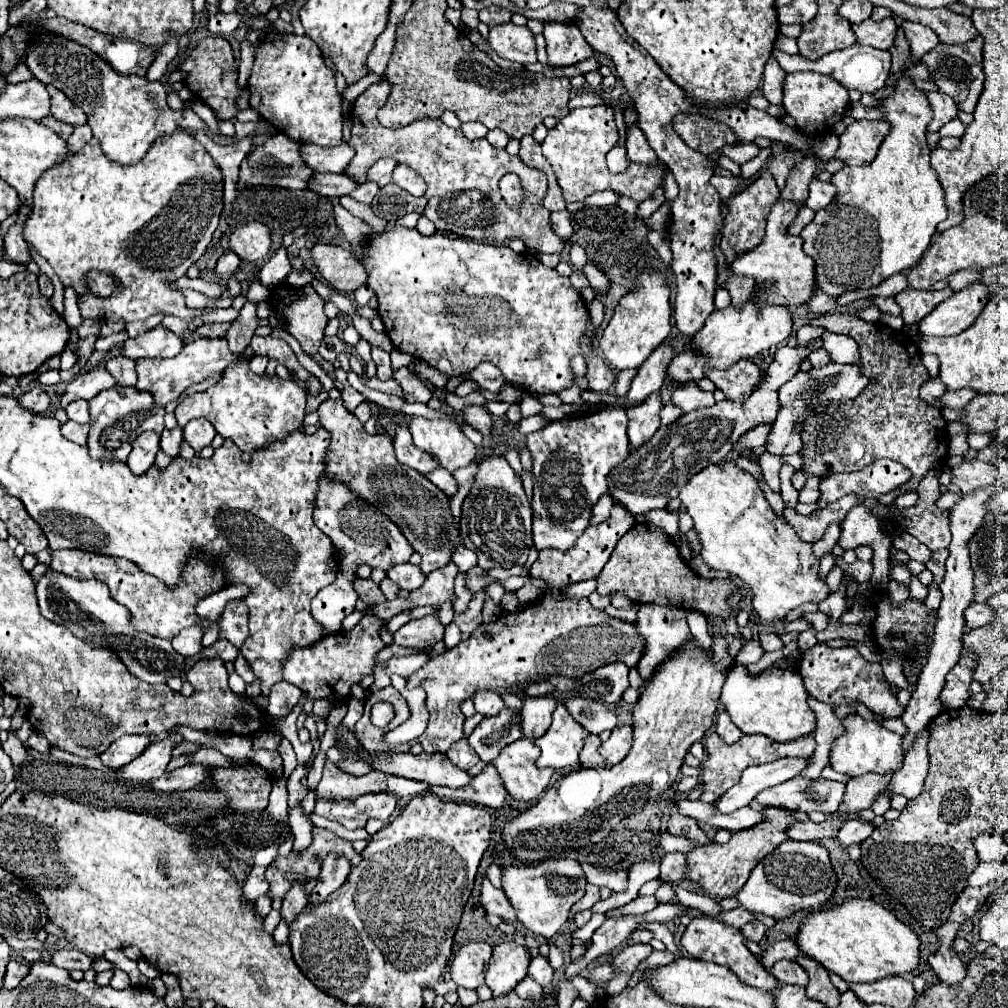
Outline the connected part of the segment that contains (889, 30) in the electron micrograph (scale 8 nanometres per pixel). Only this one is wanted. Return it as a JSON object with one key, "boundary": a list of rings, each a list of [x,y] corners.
{"boundary":[[[886,18],[886,20],[864,20],[862,24],[856,24],[852,26],[856,38],[860,44],[868,44],[868,46],[874,46],[874,48],[890,48],[894,38],[896,38],[896,30],[898,30],[898,24],[894,22],[894,18]]]}

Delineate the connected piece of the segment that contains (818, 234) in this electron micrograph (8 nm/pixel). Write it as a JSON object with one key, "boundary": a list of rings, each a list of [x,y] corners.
{"boundary":[[[900,80],[900,82],[896,84],[894,94],[892,94],[890,98],[884,98],[884,100],[882,100],[882,106],[880,106],[878,102],[880,102],[880,100],[874,98],[873,93],[862,94],[861,103],[864,104],[864,106],[878,106],[878,108],[882,108],[882,110],[886,112],[884,120],[888,120],[888,122],[892,124],[892,130],[890,130],[888,138],[882,142],[882,146],[880,146],[880,150],[878,150],[878,156],[874,158],[872,164],[865,166],[845,166],[840,172],[836,172],[836,174],[832,176],[832,184],[838,188],[838,194],[836,194],[836,198],[834,198],[836,202],[832,202],[828,208],[816,212],[816,218],[814,218],[814,220],[802,230],[802,234],[800,234],[802,240],[804,240],[804,252],[812,254],[814,262],[824,268],[824,274],[816,274],[816,288],[822,290],[824,294],[834,296],[834,298],[838,298],[840,294],[844,294],[844,292],[848,292],[848,290],[870,290],[870,288],[878,286],[880,282],[884,282],[886,278],[890,278],[892,274],[900,274],[900,272],[906,272],[906,270],[914,268],[914,266],[920,262],[922,254],[926,252],[926,248],[928,248],[928,244],[930,244],[930,240],[932,240],[932,234],[934,234],[936,226],[938,226],[942,220],[946,220],[946,216],[948,216],[948,208],[946,208],[946,202],[944,202],[944,190],[942,190],[942,186],[940,186],[940,182],[938,182],[938,178],[936,178],[936,172],[934,172],[932,166],[930,166],[930,148],[928,148],[928,144],[926,144],[926,126],[928,126],[930,120],[932,120],[932,110],[930,110],[930,106],[928,106],[926,94],[924,94],[924,92],[918,92],[918,90],[912,86],[912,82]]]}

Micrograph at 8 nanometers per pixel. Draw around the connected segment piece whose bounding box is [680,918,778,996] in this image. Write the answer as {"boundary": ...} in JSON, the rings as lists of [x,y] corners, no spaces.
{"boundary":[[[706,918],[692,920],[680,942],[690,956],[732,968],[740,982],[754,986],[754,988],[760,988],[760,990],[766,990],[768,994],[774,996],[774,990],[778,988],[778,980],[770,972],[766,972],[764,966],[760,966],[760,962],[750,954],[750,950],[746,948],[746,940],[744,940],[744,936],[740,934],[738,928],[732,928],[728,924],[720,924],[720,922],[710,920],[710,918],[708,920]]]}

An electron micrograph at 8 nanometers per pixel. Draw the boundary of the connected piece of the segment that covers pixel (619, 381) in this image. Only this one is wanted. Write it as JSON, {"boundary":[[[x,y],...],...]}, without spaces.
{"boundary":[[[636,368],[634,370],[622,370],[616,378],[616,396],[626,396],[632,384],[632,378],[636,376]]]}

